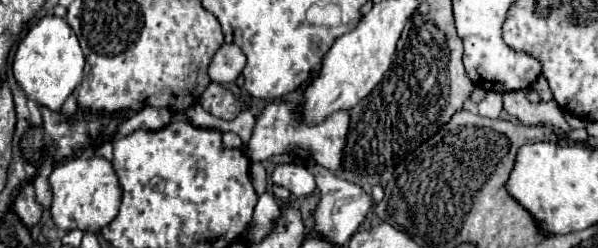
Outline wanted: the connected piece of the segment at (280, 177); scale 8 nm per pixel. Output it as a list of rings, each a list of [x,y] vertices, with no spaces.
[[[285,163],[285,165],[277,165],[271,173],[271,179],[275,185],[281,185],[285,189],[289,189],[293,195],[301,197],[301,195],[309,195],[315,189],[315,179],[313,173],[297,163]]]

